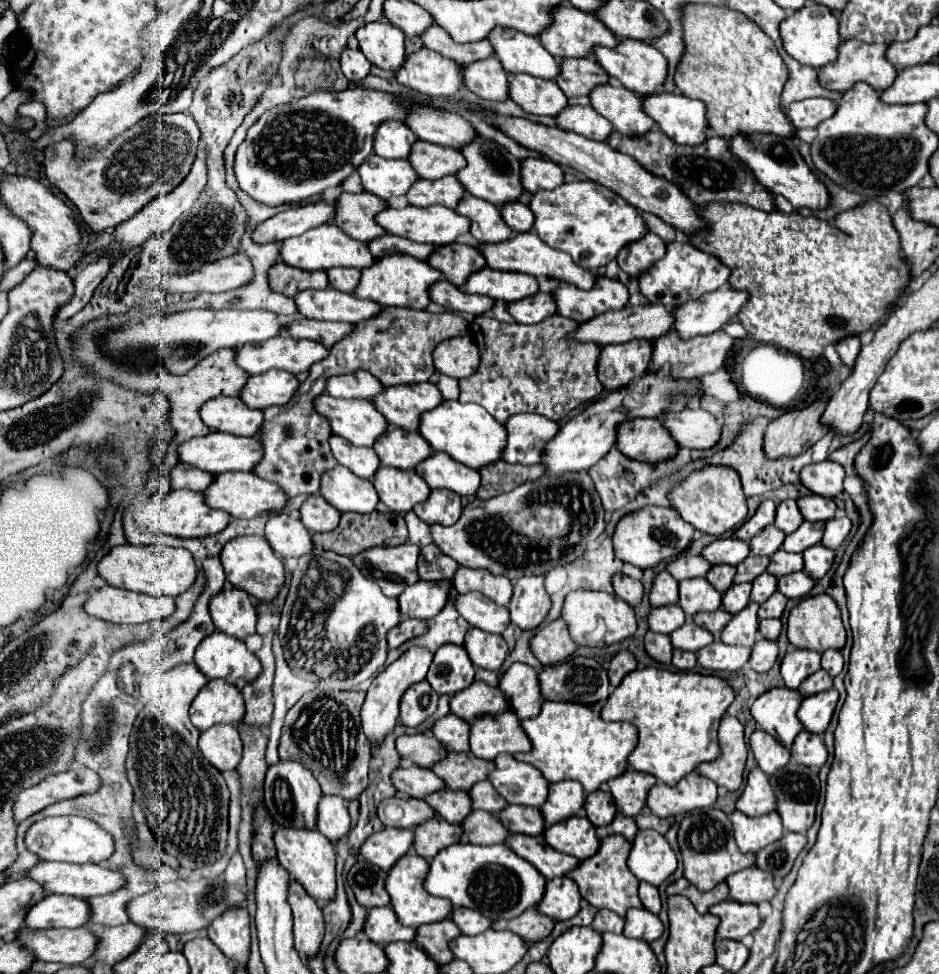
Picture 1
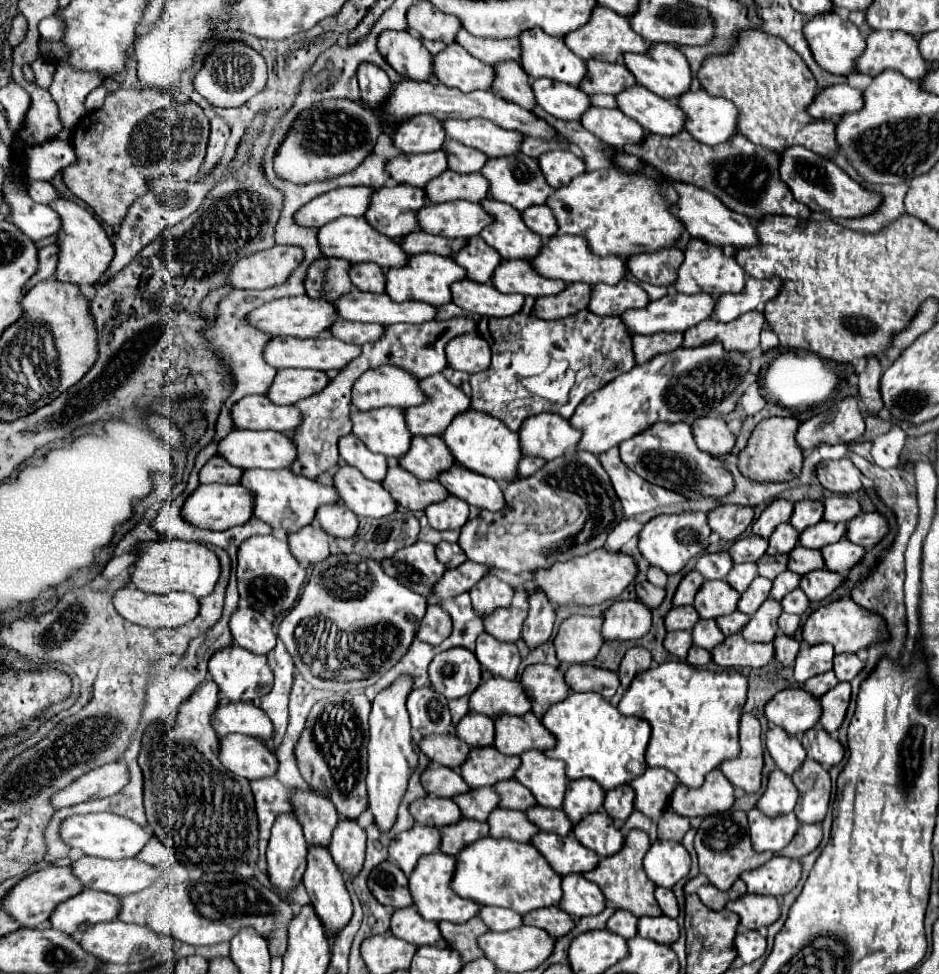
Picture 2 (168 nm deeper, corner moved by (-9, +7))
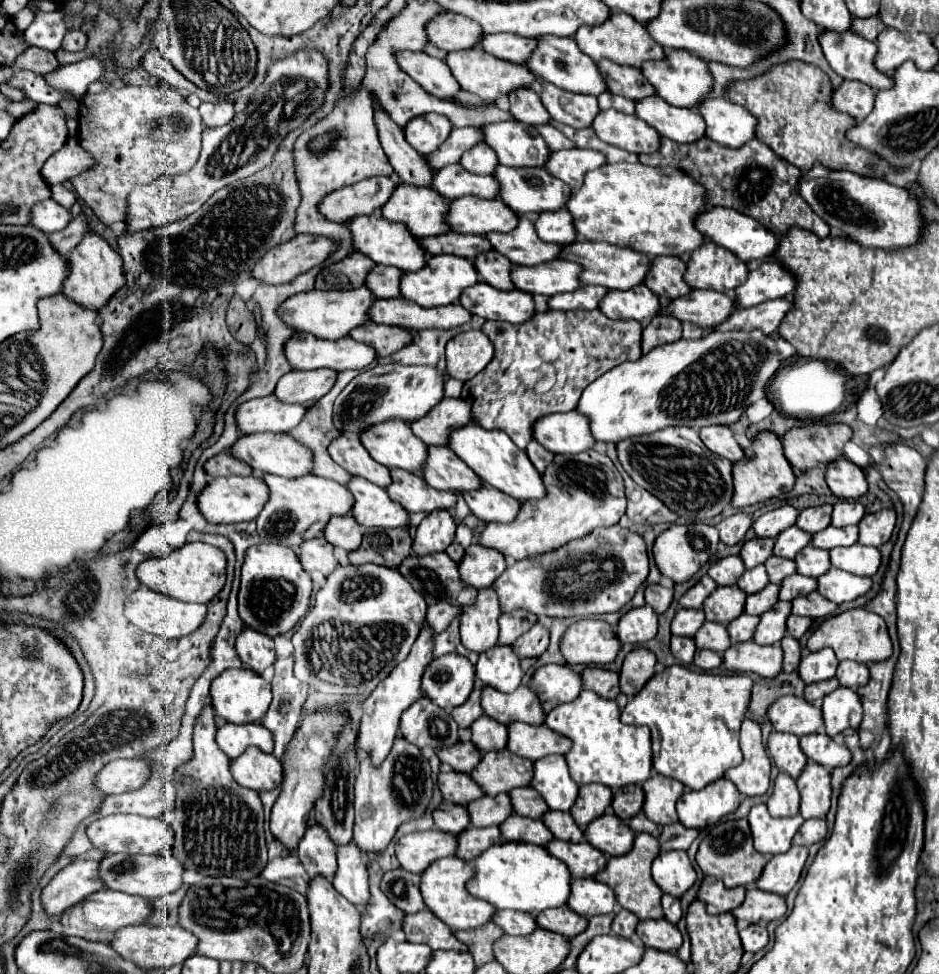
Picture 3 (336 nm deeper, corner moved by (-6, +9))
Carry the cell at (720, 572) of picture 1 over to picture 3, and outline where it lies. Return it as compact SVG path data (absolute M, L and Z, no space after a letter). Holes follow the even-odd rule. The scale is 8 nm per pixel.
M754 567L754 569L750 569L750 571L744 571L744 575L742 575L740 581L738 581L738 587L740 587L742 591L746 591L748 595L752 595L752 593L762 591L768 583L770 583L770 581L768 581L766 569L764 569L764 567Z

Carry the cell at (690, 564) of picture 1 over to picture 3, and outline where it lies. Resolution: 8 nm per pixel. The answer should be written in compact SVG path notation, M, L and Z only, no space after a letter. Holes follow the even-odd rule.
M724 557L720 561L716 561L708 575L720 585L720 587L726 587L726 585L736 585L740 575L746 571L744 567L744 561L740 557Z

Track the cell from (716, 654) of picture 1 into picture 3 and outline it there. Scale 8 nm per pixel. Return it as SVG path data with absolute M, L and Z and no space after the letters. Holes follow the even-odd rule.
M754 641L734 643L726 655L722 655L724 667L736 673L756 673L760 677L776 677L782 671L782 647L780 645L756 645Z

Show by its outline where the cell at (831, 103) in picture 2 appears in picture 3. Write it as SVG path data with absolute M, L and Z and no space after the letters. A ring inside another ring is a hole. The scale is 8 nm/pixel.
M844 81L838 89L834 89L832 103L838 111L852 115L856 121L866 119L874 109L876 91L860 81Z

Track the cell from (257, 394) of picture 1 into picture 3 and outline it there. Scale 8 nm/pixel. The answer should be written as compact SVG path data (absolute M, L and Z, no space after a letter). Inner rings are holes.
M312 369L312 371L290 371L278 385L274 395L282 403L298 403L310 407L320 397L324 397L336 383L336 371L330 369Z

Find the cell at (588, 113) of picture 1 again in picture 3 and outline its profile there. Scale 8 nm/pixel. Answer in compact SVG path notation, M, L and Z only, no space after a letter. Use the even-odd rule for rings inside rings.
M616 109L600 111L598 119L592 123L596 135L614 147L626 149L630 153L654 153L660 149L658 131L646 125L642 119L634 115L620 113Z

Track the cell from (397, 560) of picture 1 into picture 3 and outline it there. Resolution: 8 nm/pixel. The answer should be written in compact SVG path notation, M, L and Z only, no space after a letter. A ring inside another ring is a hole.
M446 553L428 555L426 559L418 559L410 555L398 571L412 583L412 587L422 593L428 605L440 601L456 601L460 591L466 587L460 579L458 565Z

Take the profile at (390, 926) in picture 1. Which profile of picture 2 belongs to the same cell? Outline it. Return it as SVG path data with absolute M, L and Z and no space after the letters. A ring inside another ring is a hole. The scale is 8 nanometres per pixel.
M413 907L395 909L389 931L395 937L399 937L407 943L415 943L415 945L435 945L441 941L437 923L425 921Z

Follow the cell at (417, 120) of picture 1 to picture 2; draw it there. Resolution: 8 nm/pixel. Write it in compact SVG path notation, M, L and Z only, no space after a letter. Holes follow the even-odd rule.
M449 119L443 121L447 137L483 151L487 157L503 157L517 153L523 141L521 133L505 131L485 119Z

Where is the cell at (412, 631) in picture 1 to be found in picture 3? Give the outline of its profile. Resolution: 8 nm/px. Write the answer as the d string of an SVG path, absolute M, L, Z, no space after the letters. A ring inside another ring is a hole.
M436 603L428 607L428 615L426 615L426 623L428 627L434 629L434 633L442 633L452 619L456 619L462 613L460 607L454 607L450 603Z

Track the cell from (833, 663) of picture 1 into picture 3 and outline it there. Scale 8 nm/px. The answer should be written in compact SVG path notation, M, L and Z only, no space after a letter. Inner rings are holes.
M840 661L838 665L838 673L836 679L840 681L842 687L862 687L868 683L870 673L868 667L862 663L854 663L854 661Z

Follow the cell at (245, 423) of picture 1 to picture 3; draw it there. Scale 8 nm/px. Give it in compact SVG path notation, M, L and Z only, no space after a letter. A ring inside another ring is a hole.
M268 395L268 397L242 403L238 407L236 421L238 421L238 429L244 435L262 433L262 431L286 433L302 421L304 413L306 413L306 407L286 405L278 401L276 395Z

